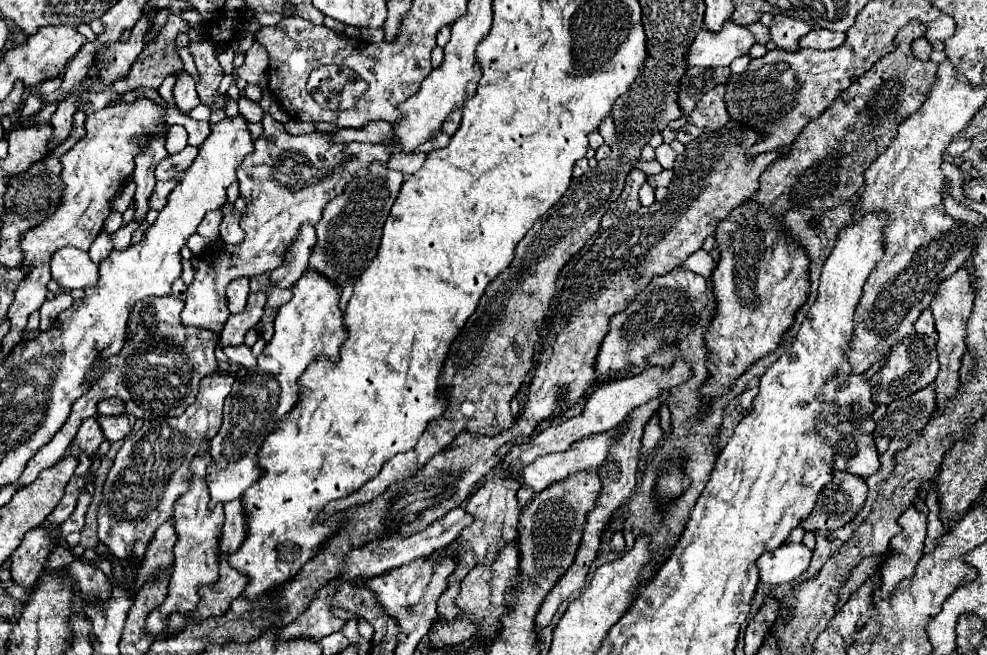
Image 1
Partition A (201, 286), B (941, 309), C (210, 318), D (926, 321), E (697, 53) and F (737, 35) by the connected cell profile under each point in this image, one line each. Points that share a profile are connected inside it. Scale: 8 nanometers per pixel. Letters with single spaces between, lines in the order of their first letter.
A C
B
D
E F

